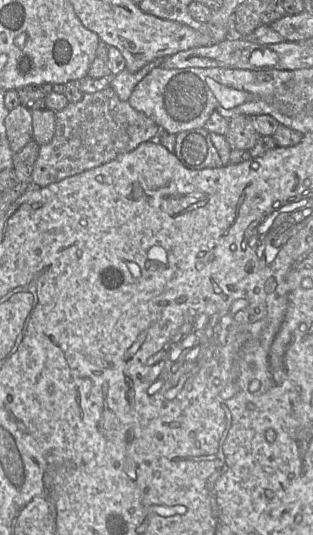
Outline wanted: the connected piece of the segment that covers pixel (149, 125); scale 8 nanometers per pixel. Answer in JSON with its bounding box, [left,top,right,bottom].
[32,86,161,187]

